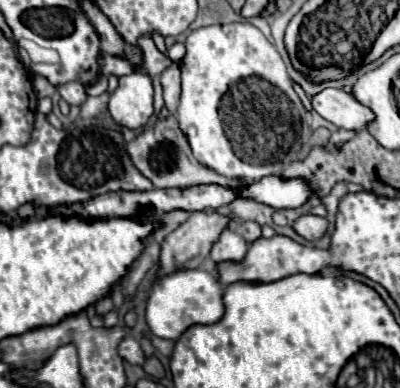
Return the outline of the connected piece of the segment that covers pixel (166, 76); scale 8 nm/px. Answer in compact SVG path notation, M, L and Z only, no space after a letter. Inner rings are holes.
M172 64L160 74L160 84L164 90L164 104L170 114L176 114L178 100L180 100L180 68L178 64Z

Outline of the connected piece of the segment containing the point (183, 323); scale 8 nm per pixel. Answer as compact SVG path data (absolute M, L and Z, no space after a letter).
M180 270L158 280L146 302L146 322L154 336L176 340L186 328L194 324L214 324L224 314L222 286L212 272L206 270Z

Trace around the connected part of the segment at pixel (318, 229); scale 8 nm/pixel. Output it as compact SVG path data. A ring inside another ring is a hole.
M304 214L304 216L300 216L300 218L296 220L294 230L296 230L302 238L314 242L314 240L320 240L320 238L326 234L326 230L328 230L328 220L322 218L322 216Z

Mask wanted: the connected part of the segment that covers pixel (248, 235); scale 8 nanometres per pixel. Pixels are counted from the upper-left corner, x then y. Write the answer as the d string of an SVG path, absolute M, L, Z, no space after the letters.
M252 220L242 222L240 228L238 228L238 232L242 234L242 238L246 238L246 242L254 242L254 240L260 238L260 224L252 222Z

